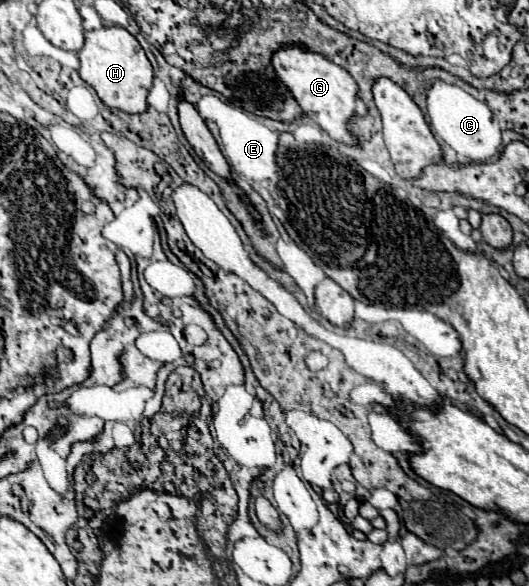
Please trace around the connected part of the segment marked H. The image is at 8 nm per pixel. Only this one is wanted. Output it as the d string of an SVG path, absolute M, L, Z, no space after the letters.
M111 26L85 32L85 46L79 50L79 76L95 88L103 104L129 114L143 114L147 110L147 94L153 84L153 68L141 44L125 28Z

